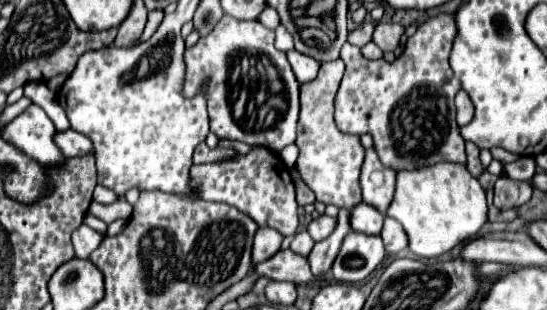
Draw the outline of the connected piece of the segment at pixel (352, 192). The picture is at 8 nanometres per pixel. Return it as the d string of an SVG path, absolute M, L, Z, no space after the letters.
M334 60L322 64L318 76L312 82L300 86L300 120L298 120L298 138L296 138L300 156L296 166L300 170L302 180L316 194L316 200L324 204L334 204L338 208L352 208L358 202L362 202L358 178L364 160L364 148L360 144L360 138L342 134L332 120L332 104L342 74L344 74L344 62Z

